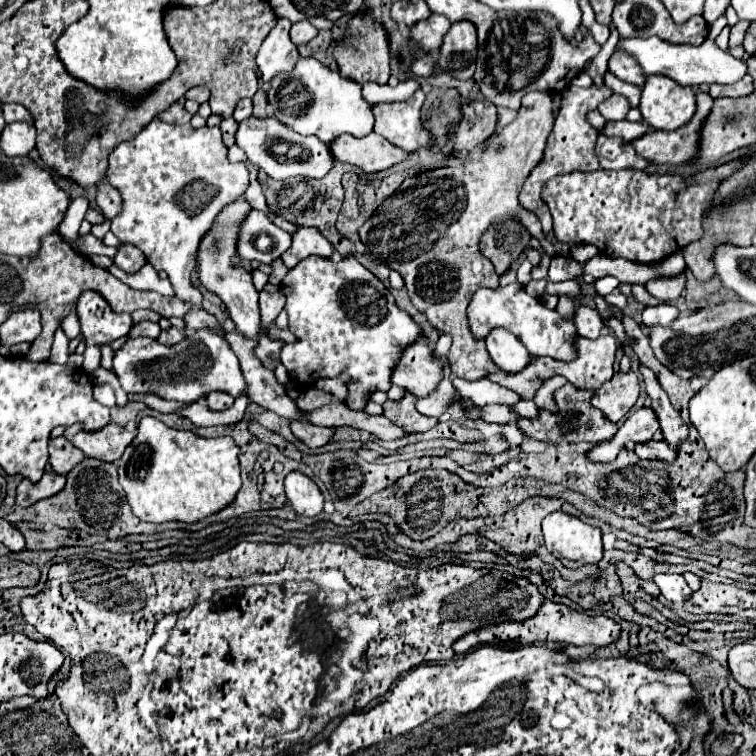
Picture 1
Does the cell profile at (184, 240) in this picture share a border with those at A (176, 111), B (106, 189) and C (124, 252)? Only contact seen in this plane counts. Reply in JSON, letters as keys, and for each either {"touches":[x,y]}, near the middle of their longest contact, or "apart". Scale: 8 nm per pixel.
{"A":{"touches":[171,122]},"B":{"touches":[120,197]},"C":{"touches":[137,248]}}

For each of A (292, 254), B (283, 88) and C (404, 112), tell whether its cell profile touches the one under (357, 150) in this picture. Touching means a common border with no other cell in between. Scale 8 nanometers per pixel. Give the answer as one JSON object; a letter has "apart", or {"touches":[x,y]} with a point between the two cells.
{"A":"apart","B":{"touches":[351,134]},"C":{"touches":[390,142]}}

